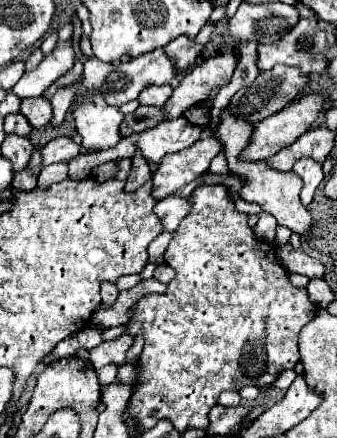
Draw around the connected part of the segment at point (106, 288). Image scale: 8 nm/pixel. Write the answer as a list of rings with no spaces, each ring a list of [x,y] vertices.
[[[101,284],[101,298],[103,298],[103,306],[105,308],[109,308],[109,306],[113,306],[115,304],[115,300],[117,300],[117,296],[119,296],[119,290],[117,290],[117,286],[115,284]]]

